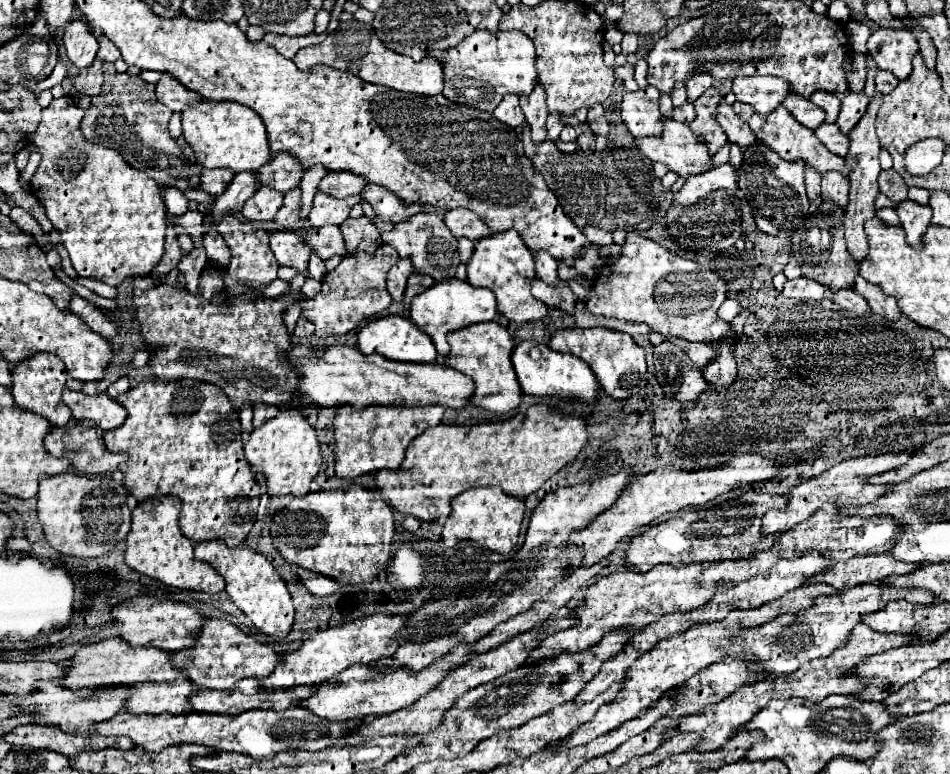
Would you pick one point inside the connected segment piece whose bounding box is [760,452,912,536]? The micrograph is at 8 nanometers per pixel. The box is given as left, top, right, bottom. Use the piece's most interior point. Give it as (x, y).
(845, 483)

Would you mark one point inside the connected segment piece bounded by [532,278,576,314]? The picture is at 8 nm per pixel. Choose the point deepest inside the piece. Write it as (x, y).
(562, 298)

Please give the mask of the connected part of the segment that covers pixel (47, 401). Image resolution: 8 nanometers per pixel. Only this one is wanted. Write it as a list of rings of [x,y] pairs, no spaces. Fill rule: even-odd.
[[[36,354],[34,358],[28,358],[28,362],[20,362],[12,370],[12,396],[16,404],[22,410],[30,410],[46,418],[54,426],[66,426],[72,418],[70,408],[62,402],[62,390],[66,386],[68,372],[64,368],[64,362],[58,356],[52,354]]]

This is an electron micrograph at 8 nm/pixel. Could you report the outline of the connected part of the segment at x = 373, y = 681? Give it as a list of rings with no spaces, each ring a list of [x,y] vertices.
[[[458,644],[444,660],[438,660],[432,664],[432,668],[424,668],[424,672],[418,672],[412,676],[412,672],[404,672],[404,668],[392,670],[392,672],[380,672],[372,666],[352,666],[346,668],[344,672],[324,680],[318,684],[318,692],[312,694],[306,700],[296,702],[296,706],[308,708],[314,716],[328,720],[328,722],[354,722],[364,720],[364,718],[374,718],[374,716],[386,716],[390,712],[396,712],[408,704],[414,704],[420,696],[430,692],[444,676],[456,668],[456,664],[464,664],[468,656],[468,644]]]

